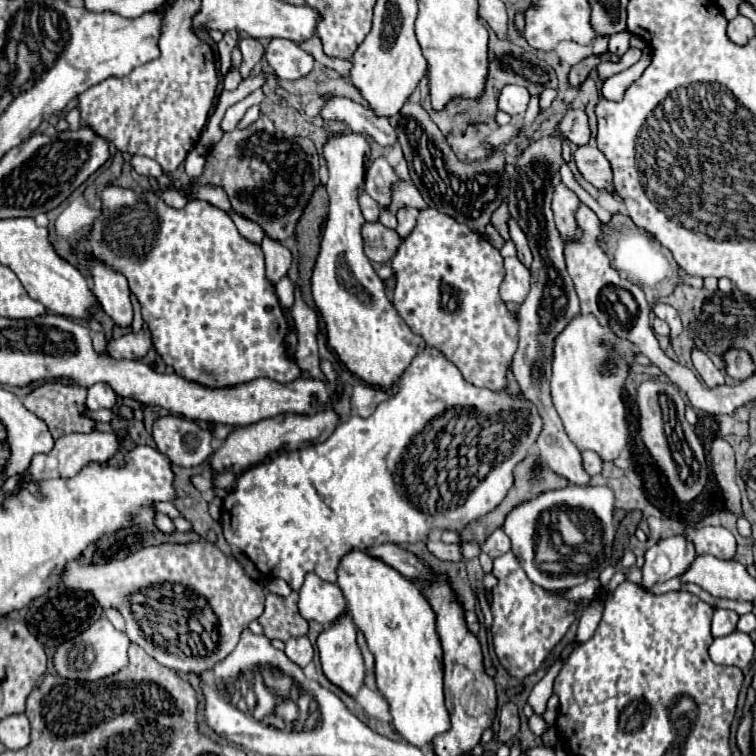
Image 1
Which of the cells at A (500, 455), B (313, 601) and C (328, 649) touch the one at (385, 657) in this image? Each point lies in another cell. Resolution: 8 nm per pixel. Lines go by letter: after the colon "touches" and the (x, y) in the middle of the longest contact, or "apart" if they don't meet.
A: touches (340, 561)
B: touches (342, 595)
C: touches (352, 619)

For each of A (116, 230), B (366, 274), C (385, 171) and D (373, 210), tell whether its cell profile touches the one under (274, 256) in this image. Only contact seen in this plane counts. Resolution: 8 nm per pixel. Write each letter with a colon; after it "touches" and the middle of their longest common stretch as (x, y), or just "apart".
A: touches (265, 267)
B: apart
C: apart
D: apart

